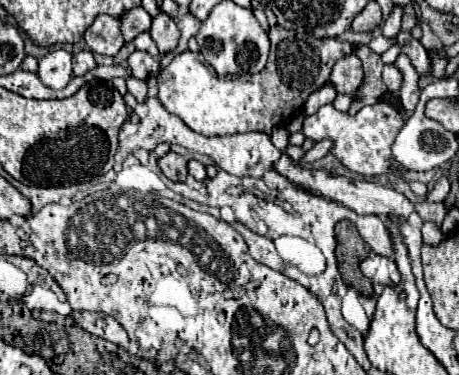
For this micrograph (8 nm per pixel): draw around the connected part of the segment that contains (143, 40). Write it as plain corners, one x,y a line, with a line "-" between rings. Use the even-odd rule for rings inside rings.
142,33
142,35
138,35
138,37
136,37
132,43
136,45
136,49
138,49
138,51
146,51
146,53
150,53
152,57
158,57
156,43
152,41
152,37
150,37
148,33

